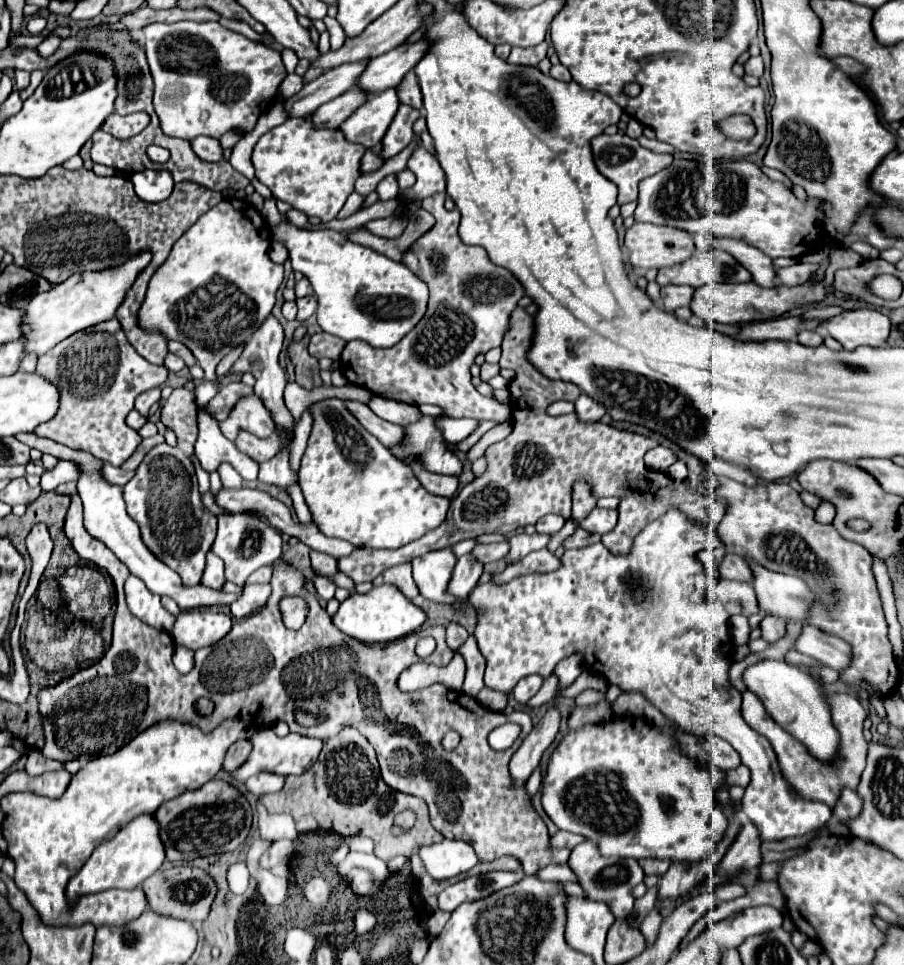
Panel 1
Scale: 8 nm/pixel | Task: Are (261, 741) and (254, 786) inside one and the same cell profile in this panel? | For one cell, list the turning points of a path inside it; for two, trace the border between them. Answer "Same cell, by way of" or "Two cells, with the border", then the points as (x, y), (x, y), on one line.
Two cells, with the border (245, 783), (250, 777), (252, 777), (252, 775), (257, 775), (261, 772), (268, 772), (276, 775), (285, 776)

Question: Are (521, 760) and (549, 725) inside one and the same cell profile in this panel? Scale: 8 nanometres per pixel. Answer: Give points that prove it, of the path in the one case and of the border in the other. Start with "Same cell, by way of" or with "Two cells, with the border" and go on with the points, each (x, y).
Same cell, by way of (527, 749)

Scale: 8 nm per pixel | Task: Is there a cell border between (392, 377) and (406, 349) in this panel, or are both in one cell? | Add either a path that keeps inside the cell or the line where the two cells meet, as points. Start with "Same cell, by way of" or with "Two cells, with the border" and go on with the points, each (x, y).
Same cell, by way of (396, 367)

